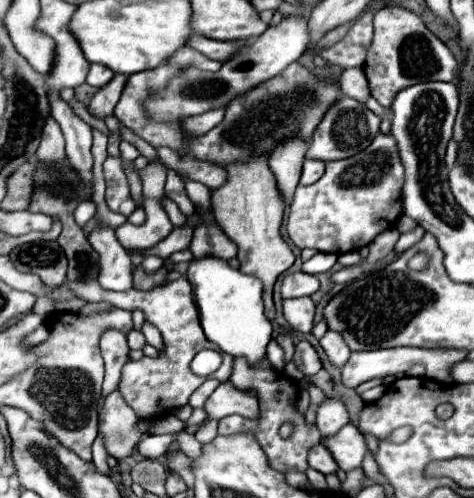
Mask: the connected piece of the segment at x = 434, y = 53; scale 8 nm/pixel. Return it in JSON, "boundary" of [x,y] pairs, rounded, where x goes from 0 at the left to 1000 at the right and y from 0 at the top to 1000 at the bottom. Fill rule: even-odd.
{"boundary":[[[819,10],[797,22],[768,147],[785,195],[806,215],[823,215],[835,187],[852,175],[899,167],[899,163],[954,163],[962,131],[966,127],[949,106],[949,98],[916,66],[899,58],[899,50],[878,26],[861,26],[840,10],[835,14]]]}

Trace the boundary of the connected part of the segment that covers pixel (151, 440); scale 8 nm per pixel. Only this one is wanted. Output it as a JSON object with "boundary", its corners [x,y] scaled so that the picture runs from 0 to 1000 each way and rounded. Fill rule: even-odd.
{"boundary":[[[304,873],[291,890],[291,910],[308,922],[333,922],[350,910],[354,894],[371,882],[371,873]]]}

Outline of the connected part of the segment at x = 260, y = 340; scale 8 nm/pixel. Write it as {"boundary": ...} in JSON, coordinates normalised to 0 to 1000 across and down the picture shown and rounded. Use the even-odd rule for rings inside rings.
{"boundary":[[[460,516],[405,520],[397,528],[392,556],[409,580],[422,653],[439,685],[460,693],[464,705],[489,713],[494,721],[519,721],[527,737],[549,733],[549,725],[561,721],[561,693],[570,689],[574,673],[574,649],[557,637],[553,568],[532,552],[489,540],[473,520]]]}

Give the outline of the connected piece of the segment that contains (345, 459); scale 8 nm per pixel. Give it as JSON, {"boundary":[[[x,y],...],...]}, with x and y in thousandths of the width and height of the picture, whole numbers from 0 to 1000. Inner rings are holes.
{"boundary":[[[743,849],[726,853],[726,861],[717,861],[717,869],[688,878],[675,890],[684,898],[692,898],[692,906],[700,910],[700,918],[709,922],[717,942],[738,946],[738,942],[764,934],[764,922],[772,910],[772,886],[768,886],[768,873]]]}

